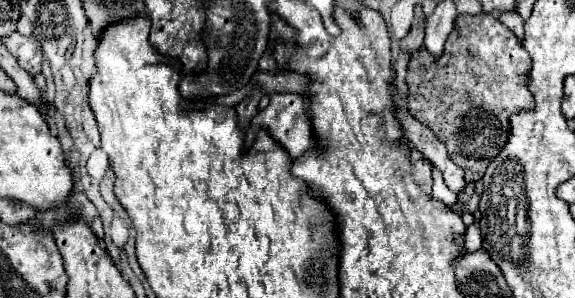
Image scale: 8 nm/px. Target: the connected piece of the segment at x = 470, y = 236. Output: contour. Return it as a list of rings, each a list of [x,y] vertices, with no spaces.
[[[470,226],[470,228],[468,228],[468,232],[466,232],[462,238],[464,238],[464,246],[468,248],[468,252],[480,250],[482,238],[480,238],[480,230],[478,230],[476,226]]]

